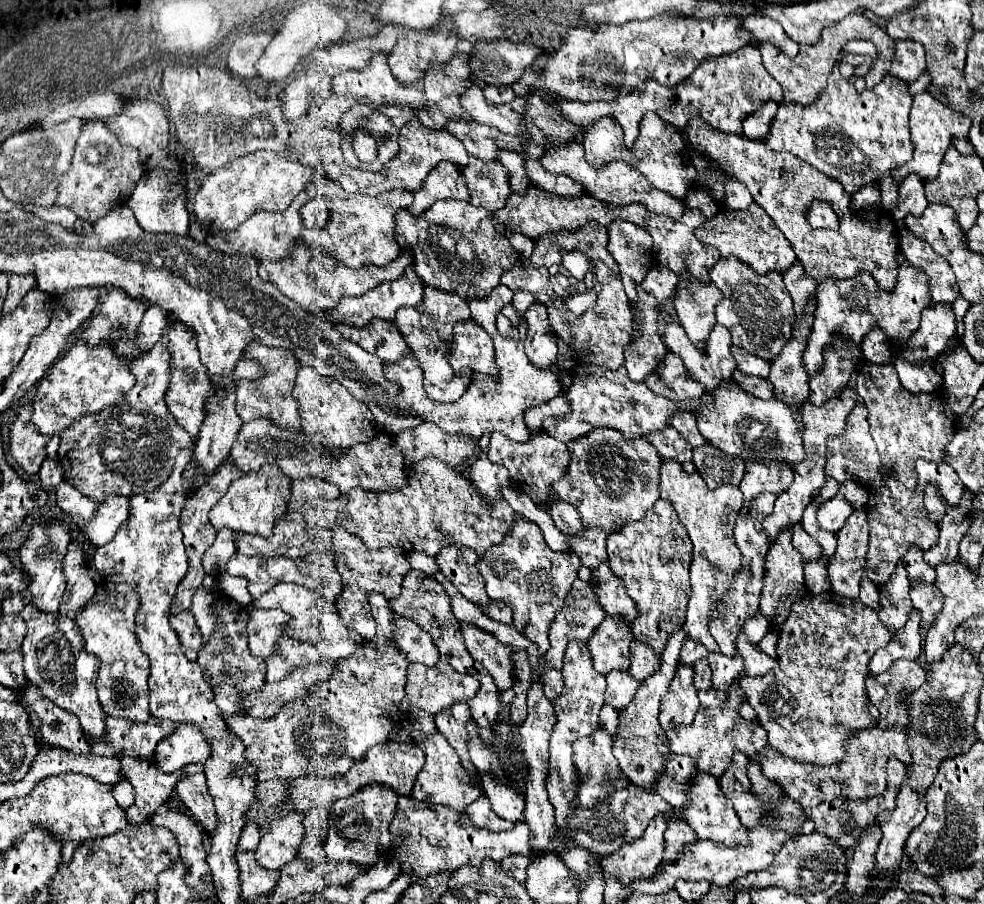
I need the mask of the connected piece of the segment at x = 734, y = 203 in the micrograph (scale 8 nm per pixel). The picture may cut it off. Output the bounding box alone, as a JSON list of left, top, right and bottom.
[726,180,754,210]

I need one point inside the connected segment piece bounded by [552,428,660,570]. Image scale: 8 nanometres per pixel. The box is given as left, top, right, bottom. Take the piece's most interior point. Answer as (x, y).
(612, 480)

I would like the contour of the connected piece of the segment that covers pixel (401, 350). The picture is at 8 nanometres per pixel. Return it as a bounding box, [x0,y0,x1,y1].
[334,318,408,360]

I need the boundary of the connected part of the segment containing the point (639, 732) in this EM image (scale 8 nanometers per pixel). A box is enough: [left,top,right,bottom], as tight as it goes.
[614,630,686,794]

